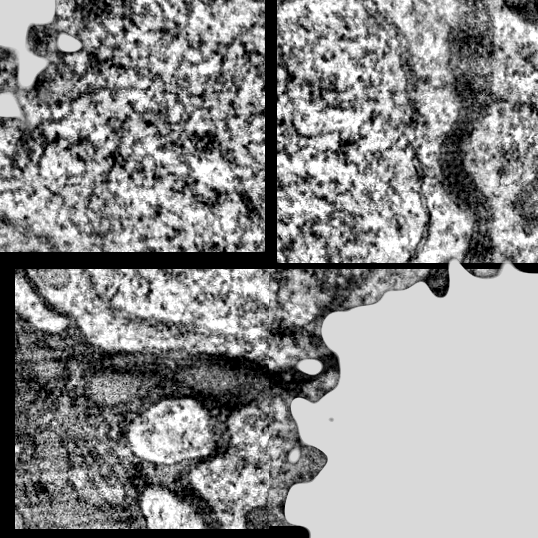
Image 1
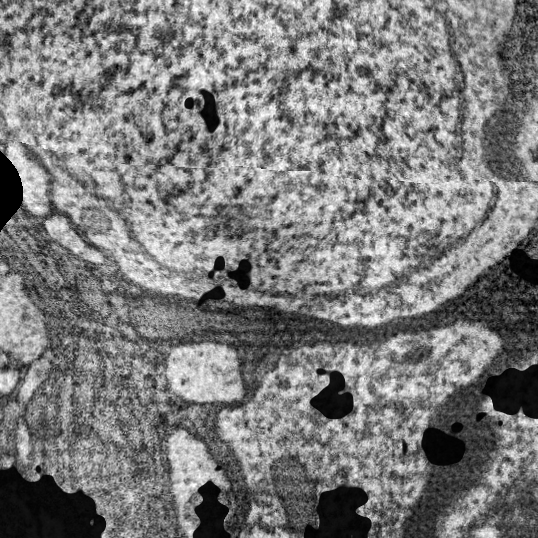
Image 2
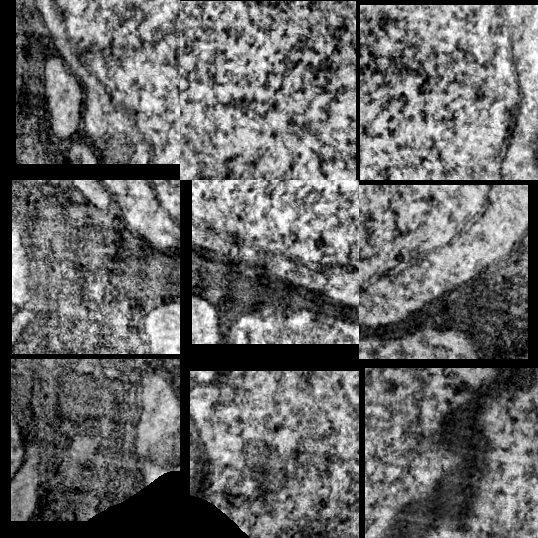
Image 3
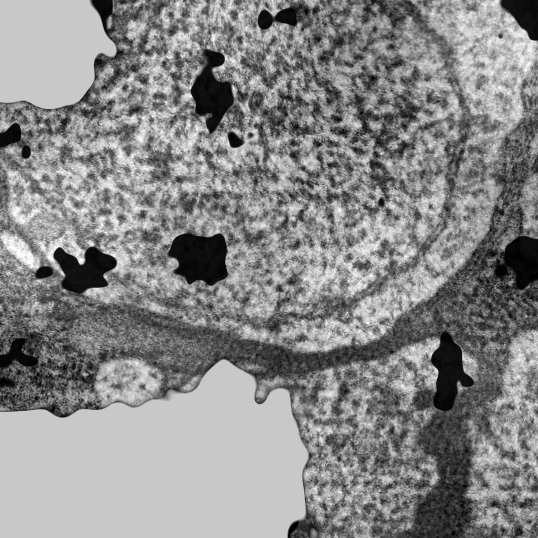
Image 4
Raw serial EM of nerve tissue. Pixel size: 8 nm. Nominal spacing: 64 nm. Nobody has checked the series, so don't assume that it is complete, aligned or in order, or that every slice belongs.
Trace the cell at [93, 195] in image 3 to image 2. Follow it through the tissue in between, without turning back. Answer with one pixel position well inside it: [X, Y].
[62, 231]

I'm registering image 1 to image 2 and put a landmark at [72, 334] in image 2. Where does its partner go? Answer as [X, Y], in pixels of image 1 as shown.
[28, 423]

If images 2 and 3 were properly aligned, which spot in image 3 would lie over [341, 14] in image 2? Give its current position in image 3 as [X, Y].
[399, 15]

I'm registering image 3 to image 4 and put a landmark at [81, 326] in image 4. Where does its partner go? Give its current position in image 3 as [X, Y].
[134, 270]

